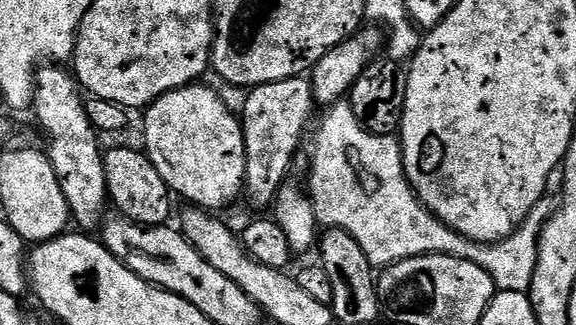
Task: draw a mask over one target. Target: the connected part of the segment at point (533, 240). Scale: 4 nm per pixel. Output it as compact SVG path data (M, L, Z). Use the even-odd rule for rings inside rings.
M339 100L329 107L318 126L318 170L308 174L308 195L314 206L319 227L346 230L364 248L370 265L385 268L400 260L408 260L425 254L453 254L472 264L480 264L484 272L492 276L498 290L527 293L536 272L538 260L538 237L542 235L543 219L531 216L519 226L517 232L503 242L473 242L458 234L450 226L445 226L436 215L423 206L406 178L402 163L402 143L389 134L373 134L365 130L355 116L349 101Z

